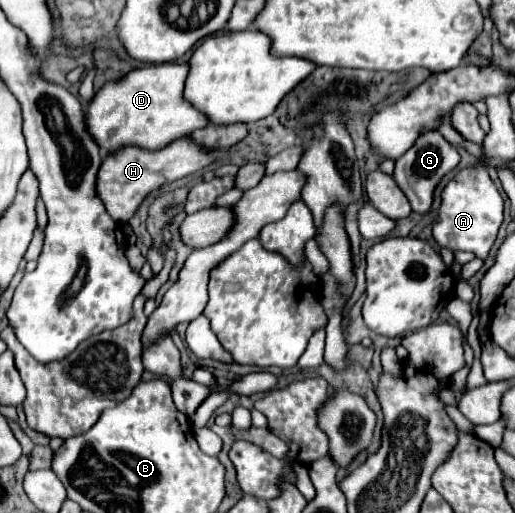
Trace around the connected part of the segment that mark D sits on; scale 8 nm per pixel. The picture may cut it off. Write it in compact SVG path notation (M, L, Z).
M163 63L163 65L149 65L141 69L133 69L129 75L125 75L119 81L109 81L89 103L85 115L87 115L87 129L99 143L99 147L105 153L111 153L123 145L137 145L145 149L159 149L169 145L171 141L191 135L195 129L201 129L209 123L209 119L197 111L189 101L183 97L185 79L189 73L189 63Z

